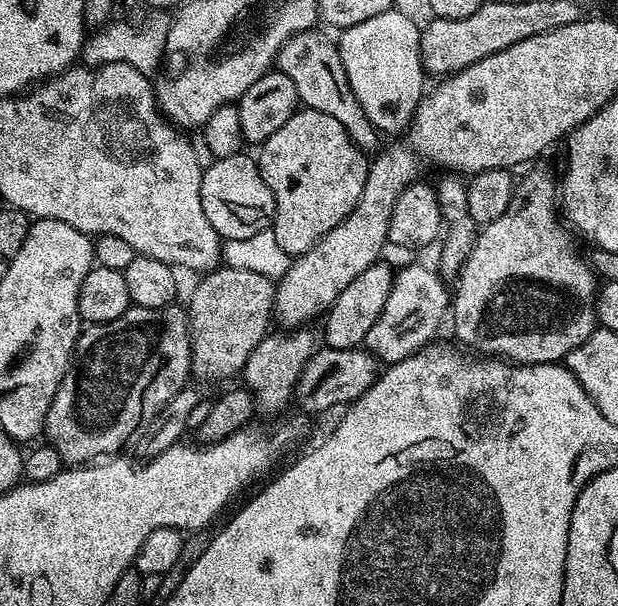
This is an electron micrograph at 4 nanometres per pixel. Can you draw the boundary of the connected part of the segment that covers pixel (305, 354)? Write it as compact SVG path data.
M291 328L279 332L283 334L271 332L261 340L261 344L257 344L257 348L253 348L249 360L243 365L241 378L247 381L244 382L246 389L251 391L260 411L275 414L287 401L292 401L299 374L317 349L315 338L309 331L307 328Z

